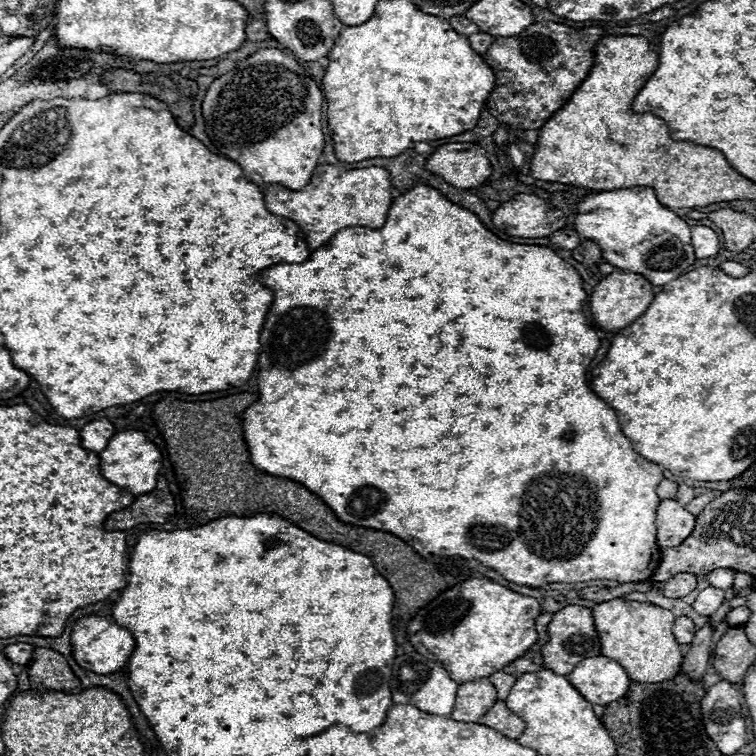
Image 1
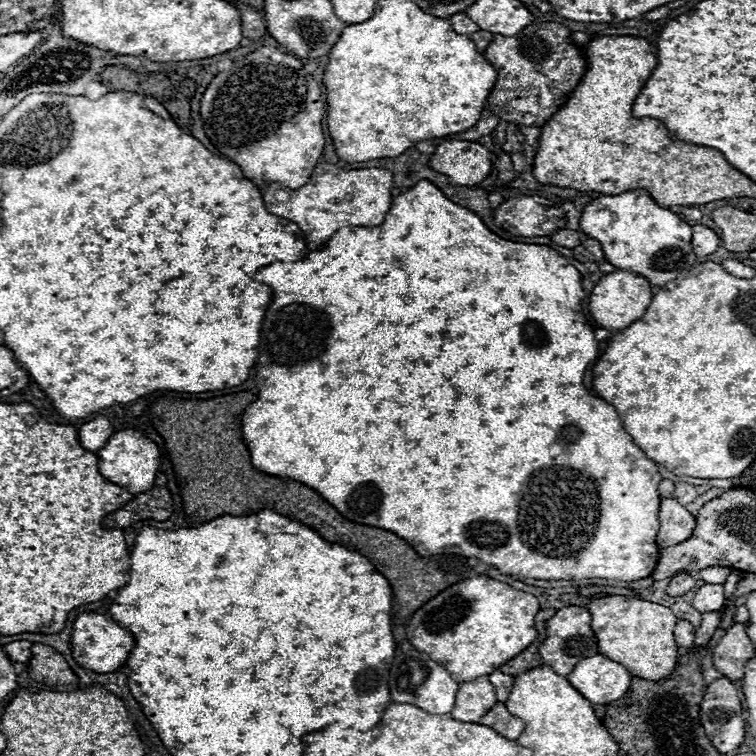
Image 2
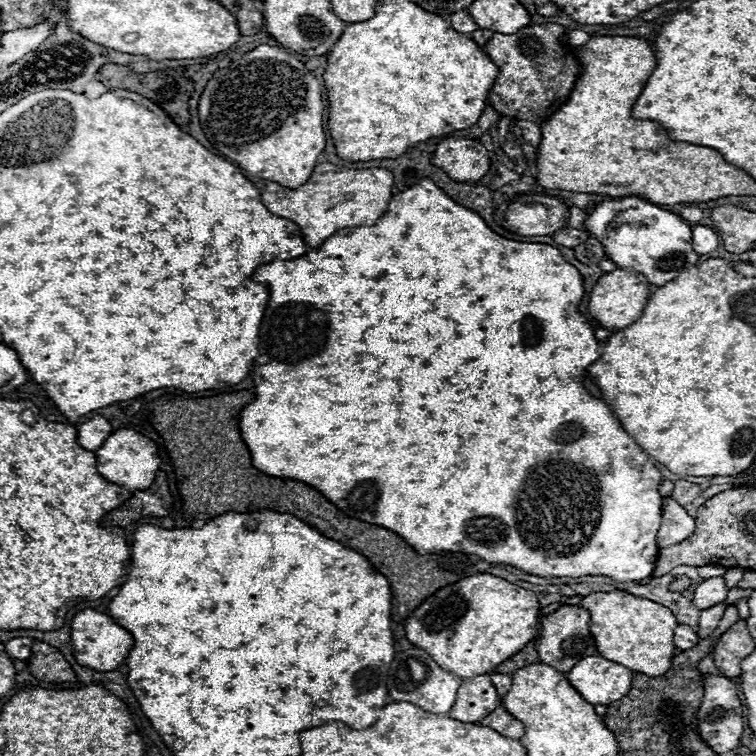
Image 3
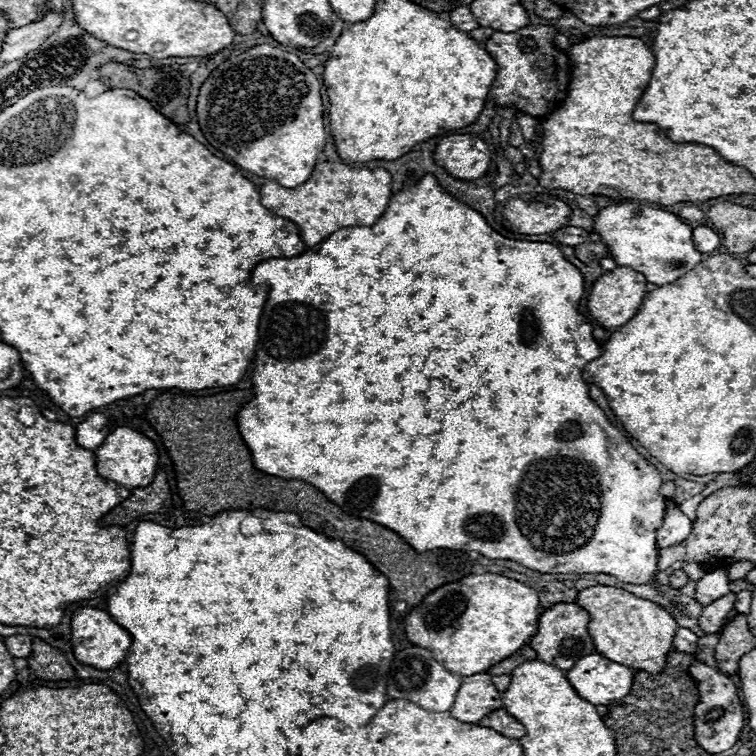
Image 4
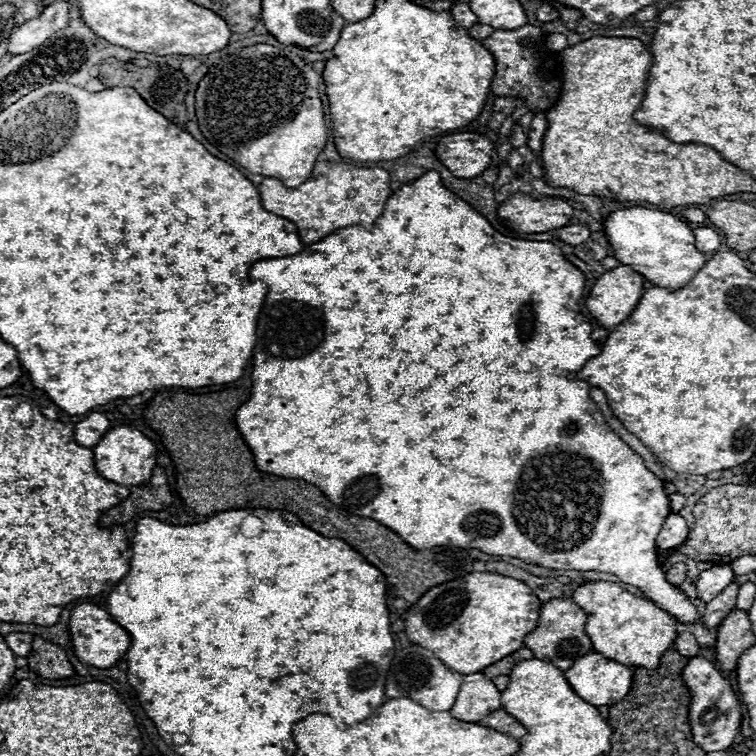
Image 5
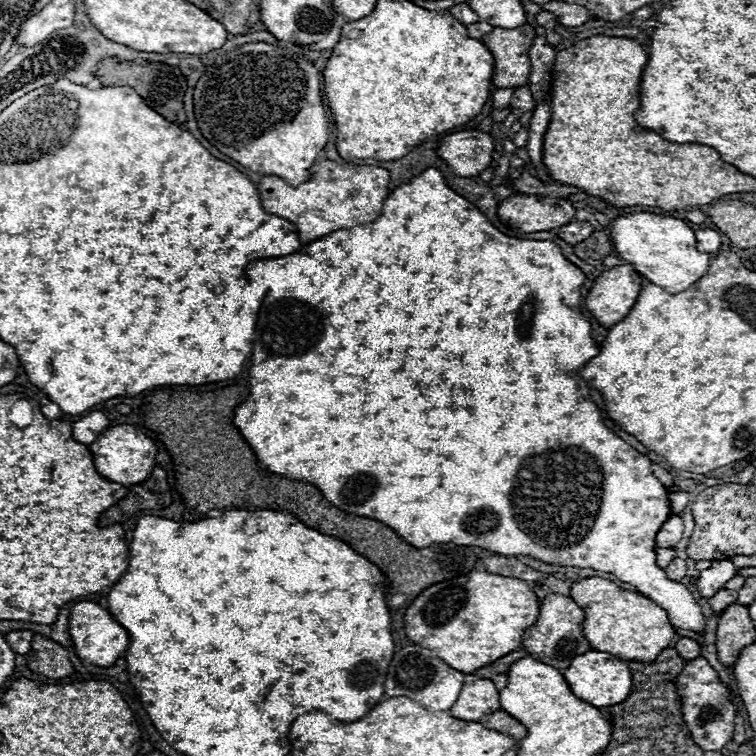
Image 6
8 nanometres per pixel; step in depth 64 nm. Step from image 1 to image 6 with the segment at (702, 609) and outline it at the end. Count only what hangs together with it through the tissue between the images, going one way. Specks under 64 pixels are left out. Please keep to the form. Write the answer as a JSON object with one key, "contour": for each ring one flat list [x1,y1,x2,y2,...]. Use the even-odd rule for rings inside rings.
{"contour":[[730,560,712,562,710,568,700,572,696,580,696,588,702,598,712,598,726,582,730,582,730,578,734,578,734,574,736,574,736,568]]}

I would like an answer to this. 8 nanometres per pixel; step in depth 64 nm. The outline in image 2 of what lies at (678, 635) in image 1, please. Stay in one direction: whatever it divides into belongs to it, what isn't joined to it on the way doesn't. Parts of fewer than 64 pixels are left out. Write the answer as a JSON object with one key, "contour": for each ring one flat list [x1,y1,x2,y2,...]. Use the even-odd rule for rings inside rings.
{"contour":[[678,620,674,626,674,638,680,648,692,648,694,646,694,626,688,620]]}

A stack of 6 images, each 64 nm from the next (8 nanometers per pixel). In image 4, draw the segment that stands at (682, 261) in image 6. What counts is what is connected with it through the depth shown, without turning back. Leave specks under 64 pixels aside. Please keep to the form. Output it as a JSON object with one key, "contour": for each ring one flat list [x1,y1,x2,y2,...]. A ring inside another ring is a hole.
{"contour":[[622,202,602,208,594,218,594,232,600,234,618,266,642,272,656,286,672,284,682,274,702,262,702,254,692,244,692,228,672,212,644,206,640,202]]}

